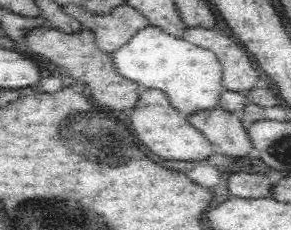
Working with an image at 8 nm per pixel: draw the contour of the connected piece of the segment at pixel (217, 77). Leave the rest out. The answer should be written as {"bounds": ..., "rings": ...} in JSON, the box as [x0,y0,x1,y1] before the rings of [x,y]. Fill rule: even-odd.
{"bounds":[112,25,227,115],"rings":[[[151,25],[140,31],[128,41],[128,45],[112,52],[112,56],[120,74],[146,89],[161,89],[170,94],[172,104],[185,115],[218,108],[227,90],[224,86],[224,64],[212,49],[173,36],[158,26]]]}

